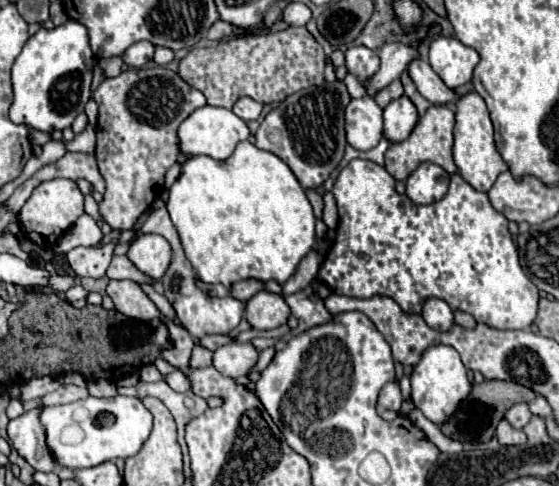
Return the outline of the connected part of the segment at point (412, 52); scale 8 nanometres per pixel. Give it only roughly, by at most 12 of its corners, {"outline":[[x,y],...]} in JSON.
{"outline":[[386,43],[382,67],[368,79],[374,97],[402,75],[418,45]]}

